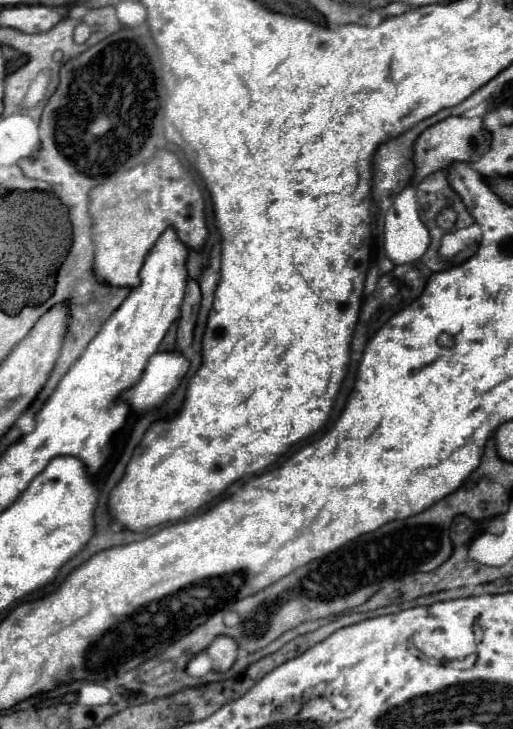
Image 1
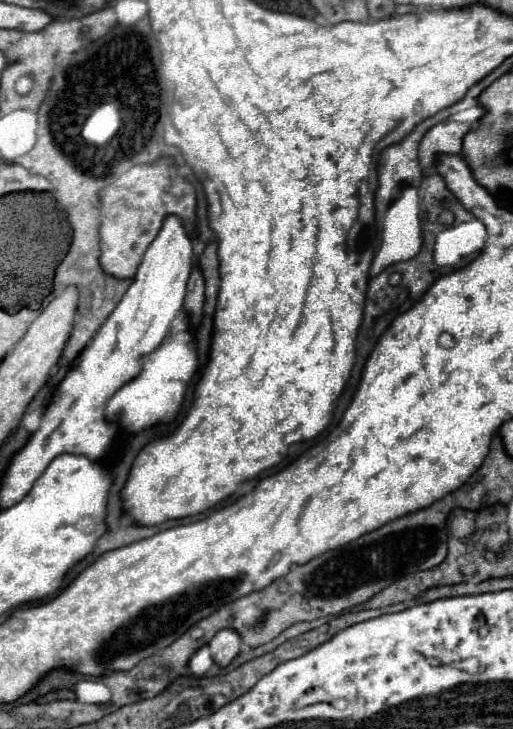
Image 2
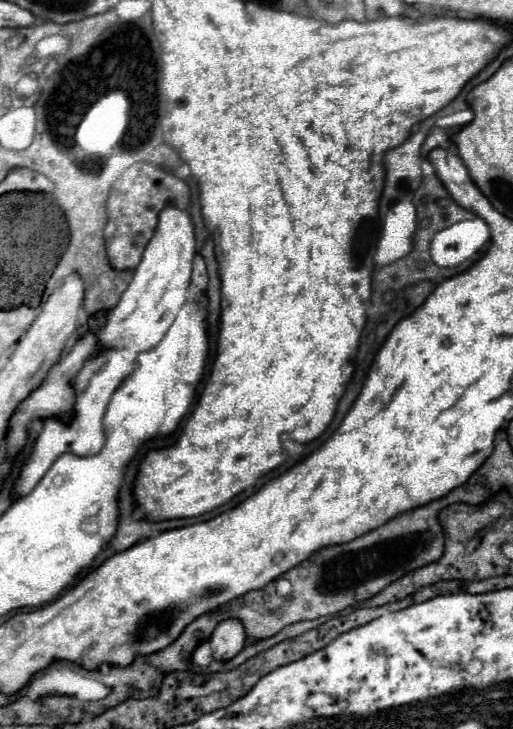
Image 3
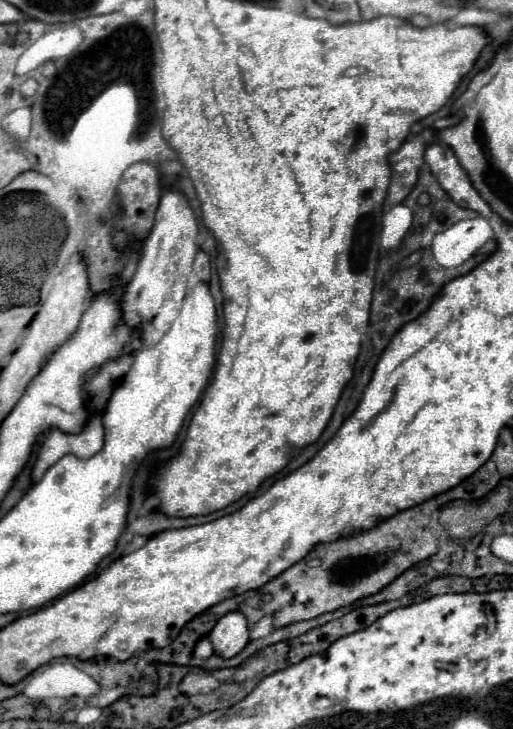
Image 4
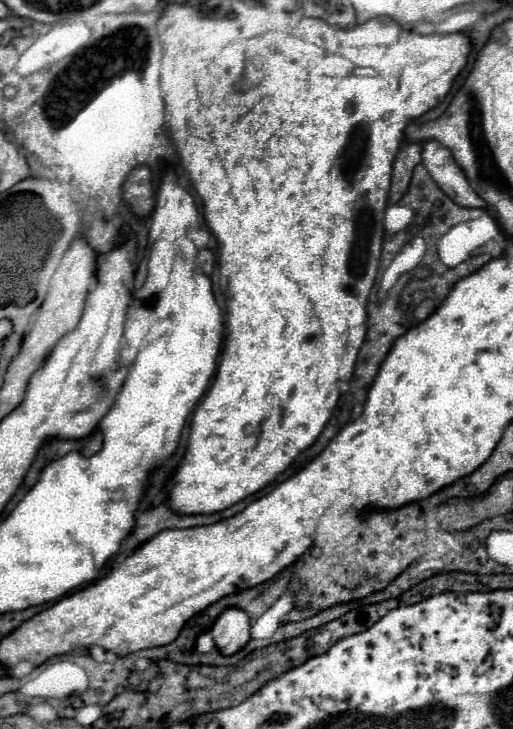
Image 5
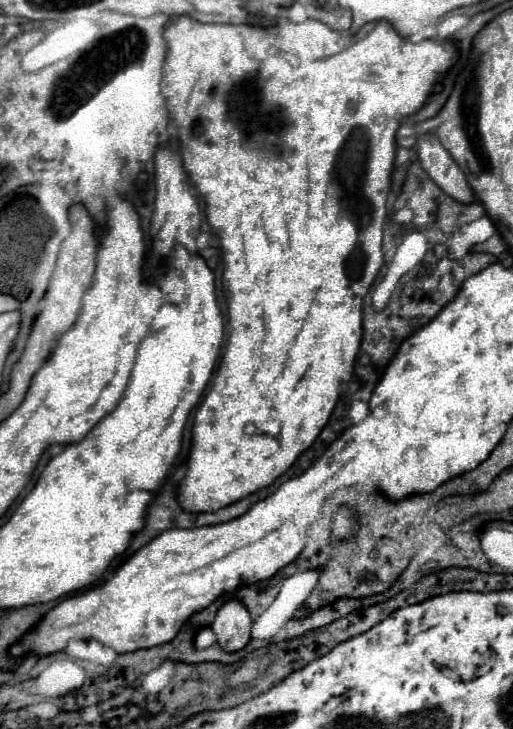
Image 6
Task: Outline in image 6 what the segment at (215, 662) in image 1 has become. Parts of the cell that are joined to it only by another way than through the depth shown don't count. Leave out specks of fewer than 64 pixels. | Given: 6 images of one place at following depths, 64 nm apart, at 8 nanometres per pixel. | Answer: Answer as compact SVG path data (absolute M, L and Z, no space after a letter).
M230 598L218 610L212 622L212 630L222 650L226 652L242 650L248 644L250 630L252 630L252 618L248 614L248 608L240 600Z

